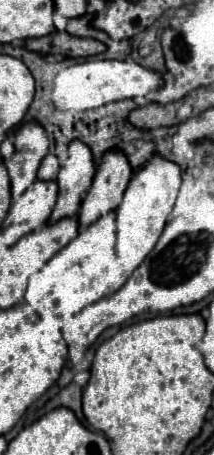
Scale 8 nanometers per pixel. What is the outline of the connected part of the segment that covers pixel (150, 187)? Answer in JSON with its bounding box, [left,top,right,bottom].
[25,156,181,318]

